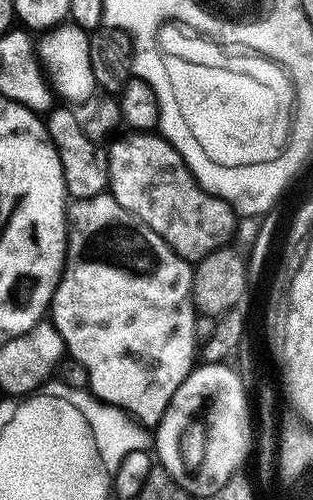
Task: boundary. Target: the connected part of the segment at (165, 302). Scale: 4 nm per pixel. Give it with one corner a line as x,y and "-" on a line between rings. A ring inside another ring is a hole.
111,194
73,200
68,205
65,269
53,295
51,323
59,330
66,353
87,370
88,391
93,396
121,409
140,425
160,424
175,390
195,367
197,315
190,261
175,254
155,230
123,210

